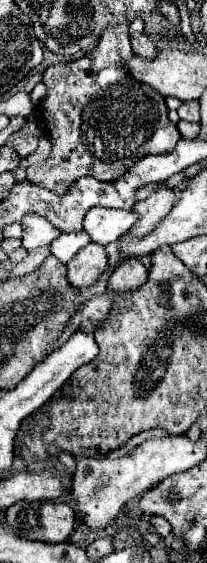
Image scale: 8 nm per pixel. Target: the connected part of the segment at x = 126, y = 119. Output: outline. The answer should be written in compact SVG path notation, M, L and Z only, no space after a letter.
M113 21L101 33L95 49L89 51L85 57L71 63L49 65L45 69L43 83L47 87L47 95L37 105L37 119L53 149L45 161L27 167L27 179L31 183L55 195L65 195L71 183L81 177L93 177L111 183L121 179L121 175L125 175L129 167L133 167L139 161L139 157L169 153L175 149L181 135L175 123L171 123L167 117L165 97L149 85L137 83L135 79L129 79L129 75L125 75L125 59L129 55L133 55L129 43L129 23Z

